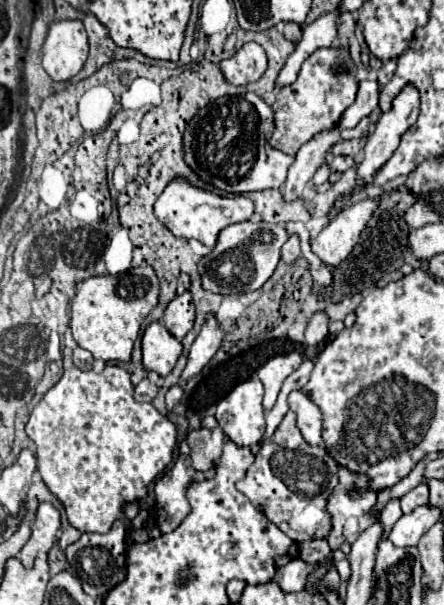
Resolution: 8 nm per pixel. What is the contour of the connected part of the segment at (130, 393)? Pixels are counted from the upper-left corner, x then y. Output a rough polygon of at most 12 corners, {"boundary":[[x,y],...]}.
{"boundary":[[118,365],[32,409],[38,471],[80,531],[126,521],[178,431]]}

